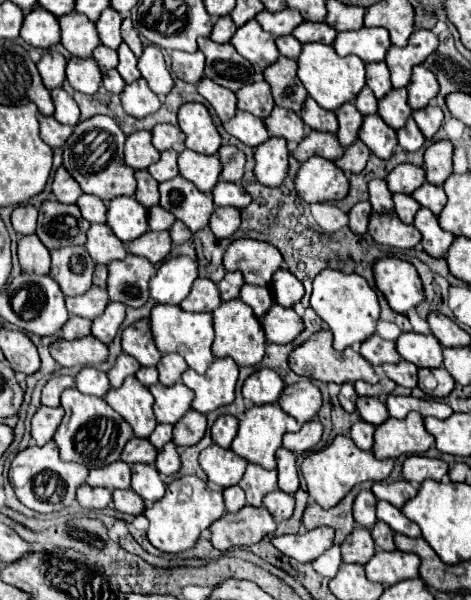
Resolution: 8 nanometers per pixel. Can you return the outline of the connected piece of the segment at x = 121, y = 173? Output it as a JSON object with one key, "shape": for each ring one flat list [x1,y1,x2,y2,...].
{"shape":[[92,116,74,126,72,136,64,142,64,168,78,182,82,192,94,194,104,202,116,196,134,196,134,170,124,164,124,132,110,116]]}

